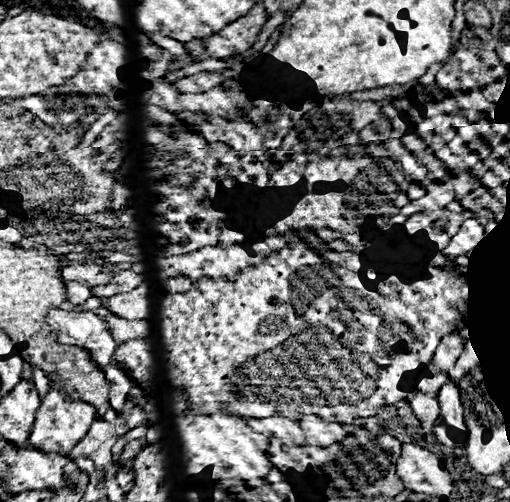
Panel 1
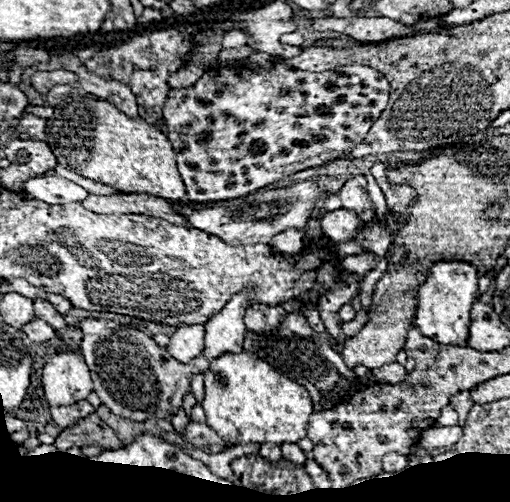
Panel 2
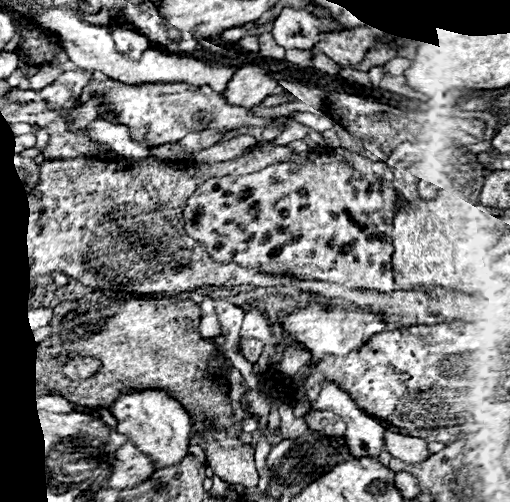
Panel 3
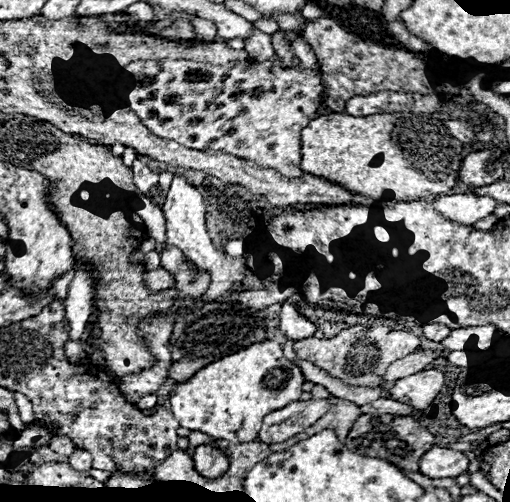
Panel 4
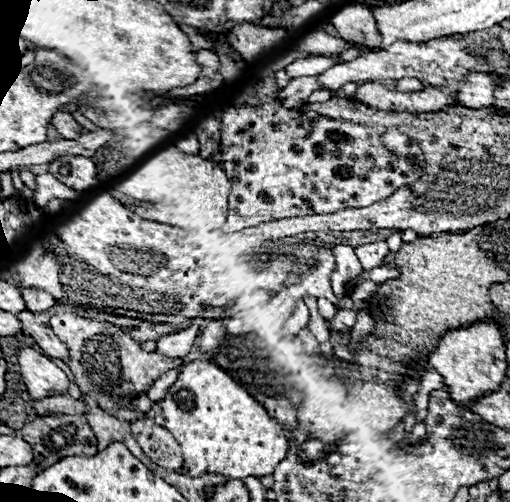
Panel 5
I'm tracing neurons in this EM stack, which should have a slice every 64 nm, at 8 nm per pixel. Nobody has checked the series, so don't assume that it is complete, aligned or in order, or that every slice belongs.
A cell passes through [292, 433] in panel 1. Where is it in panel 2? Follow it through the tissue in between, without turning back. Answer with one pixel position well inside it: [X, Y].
[225, 332]

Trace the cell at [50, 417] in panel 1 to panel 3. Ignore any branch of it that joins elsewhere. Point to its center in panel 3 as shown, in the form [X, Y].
[159, 425]

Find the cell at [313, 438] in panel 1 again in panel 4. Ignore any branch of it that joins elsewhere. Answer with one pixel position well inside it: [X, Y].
[295, 326]

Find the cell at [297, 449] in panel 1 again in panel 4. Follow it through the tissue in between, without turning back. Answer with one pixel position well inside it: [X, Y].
[359, 356]

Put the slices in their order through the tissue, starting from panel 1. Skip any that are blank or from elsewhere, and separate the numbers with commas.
1, 2, 3, 5, 4

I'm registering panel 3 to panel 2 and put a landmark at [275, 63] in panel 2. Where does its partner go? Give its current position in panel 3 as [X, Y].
[291, 151]

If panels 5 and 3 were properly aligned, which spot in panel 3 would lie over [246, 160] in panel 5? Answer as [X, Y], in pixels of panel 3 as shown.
[369, 204]

